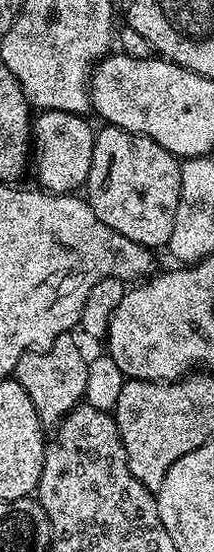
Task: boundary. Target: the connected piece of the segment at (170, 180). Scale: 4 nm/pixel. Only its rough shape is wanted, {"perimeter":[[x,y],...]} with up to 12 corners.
{"perimeter":[[100,127],[87,204],[152,250],[173,234],[180,157]]}

